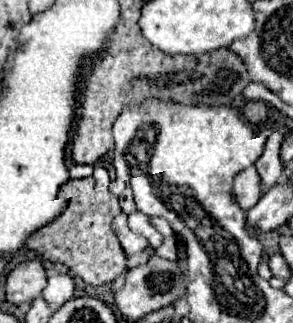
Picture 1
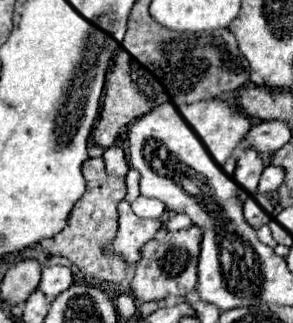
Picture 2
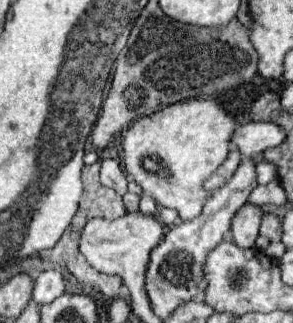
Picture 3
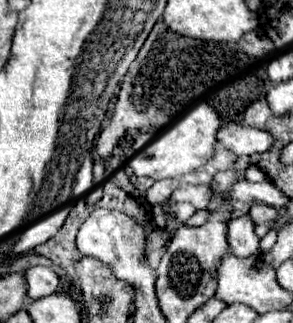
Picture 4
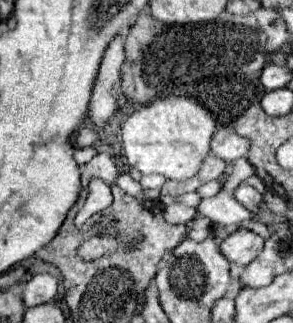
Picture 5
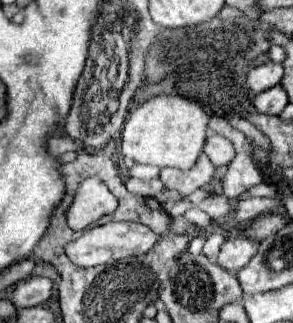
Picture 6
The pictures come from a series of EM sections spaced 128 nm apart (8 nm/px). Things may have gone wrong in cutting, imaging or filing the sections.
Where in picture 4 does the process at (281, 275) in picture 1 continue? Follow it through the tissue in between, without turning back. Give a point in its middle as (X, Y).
(263, 215)

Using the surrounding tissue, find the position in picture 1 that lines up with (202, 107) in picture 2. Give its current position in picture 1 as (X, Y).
(203, 119)

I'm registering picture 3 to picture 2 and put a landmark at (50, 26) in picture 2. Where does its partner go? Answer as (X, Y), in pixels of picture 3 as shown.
(44, 32)

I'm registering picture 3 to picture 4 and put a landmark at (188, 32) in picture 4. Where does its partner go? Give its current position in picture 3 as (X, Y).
(180, 18)

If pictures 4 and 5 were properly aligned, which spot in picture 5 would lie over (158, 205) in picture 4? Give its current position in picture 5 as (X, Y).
(160, 209)

